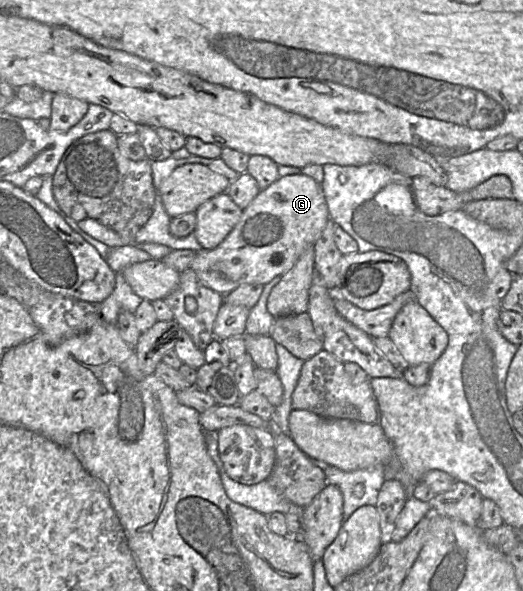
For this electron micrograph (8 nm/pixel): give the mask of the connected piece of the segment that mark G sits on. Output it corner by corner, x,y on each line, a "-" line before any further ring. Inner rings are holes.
304,174
282,177
259,192
219,246
196,252
191,269
204,286
223,296
243,284
264,286
287,273
307,249
315,247
329,220
321,184

